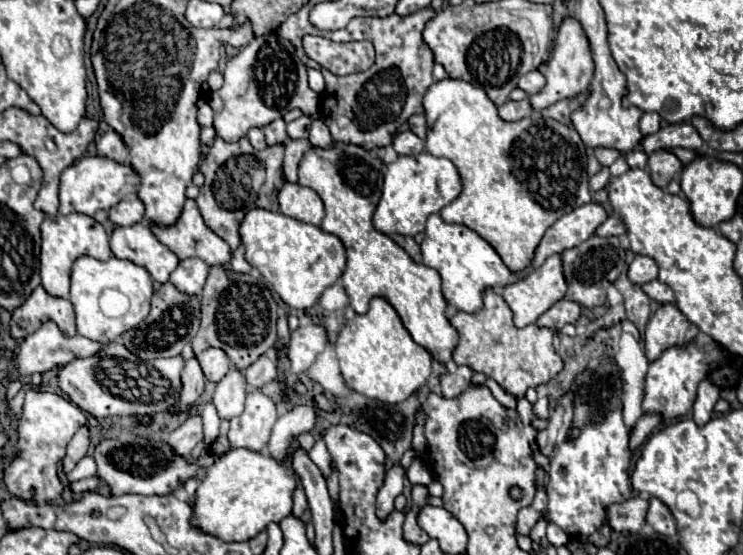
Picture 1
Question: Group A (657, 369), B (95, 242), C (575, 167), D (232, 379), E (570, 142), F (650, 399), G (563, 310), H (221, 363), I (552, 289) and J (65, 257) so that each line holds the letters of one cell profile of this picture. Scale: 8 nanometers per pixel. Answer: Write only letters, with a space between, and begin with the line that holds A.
A F
B J
C E
D
G
H
I

